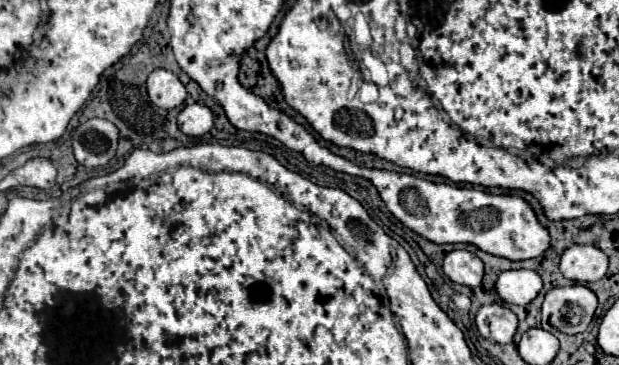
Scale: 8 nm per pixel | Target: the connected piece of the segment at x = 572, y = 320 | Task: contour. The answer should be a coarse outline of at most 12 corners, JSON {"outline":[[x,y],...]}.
{"outline":[[584,285],[546,293],[548,323],[566,333],[586,331],[596,295]]}

